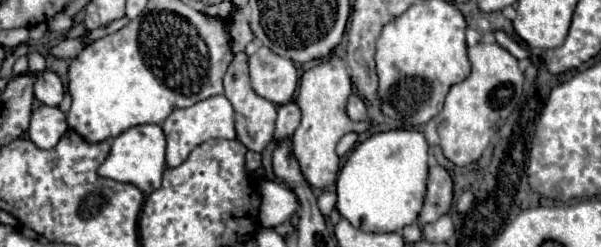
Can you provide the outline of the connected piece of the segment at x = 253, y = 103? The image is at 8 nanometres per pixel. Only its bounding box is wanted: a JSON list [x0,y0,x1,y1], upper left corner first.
[224,52,276,152]

